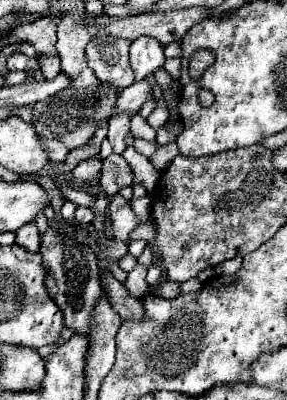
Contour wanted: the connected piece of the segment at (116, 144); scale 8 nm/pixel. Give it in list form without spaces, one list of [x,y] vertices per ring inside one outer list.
[[[120,115],[120,117],[112,117],[110,119],[110,127],[108,127],[108,141],[112,143],[114,153],[122,153],[126,149],[124,145],[124,137],[128,133],[130,127],[130,117],[128,115]]]

